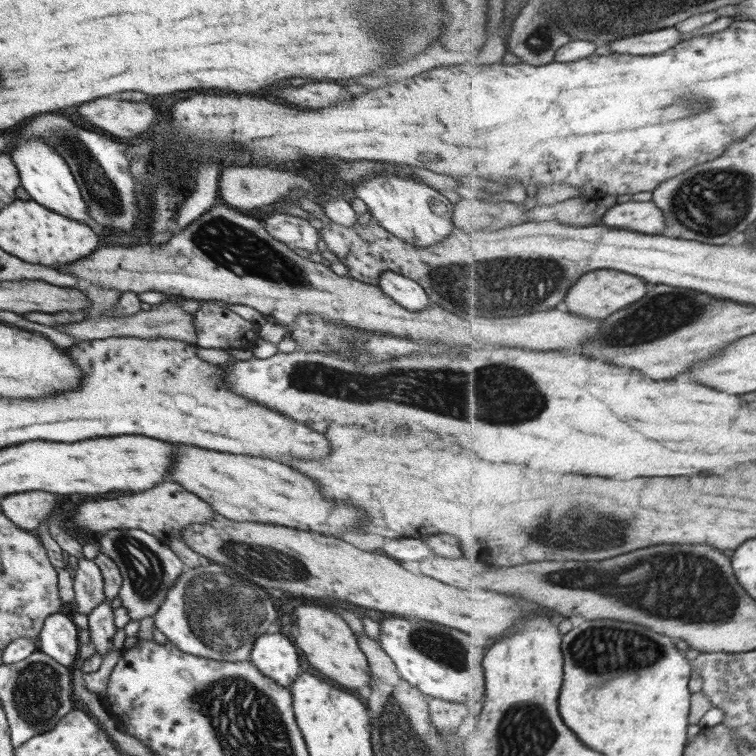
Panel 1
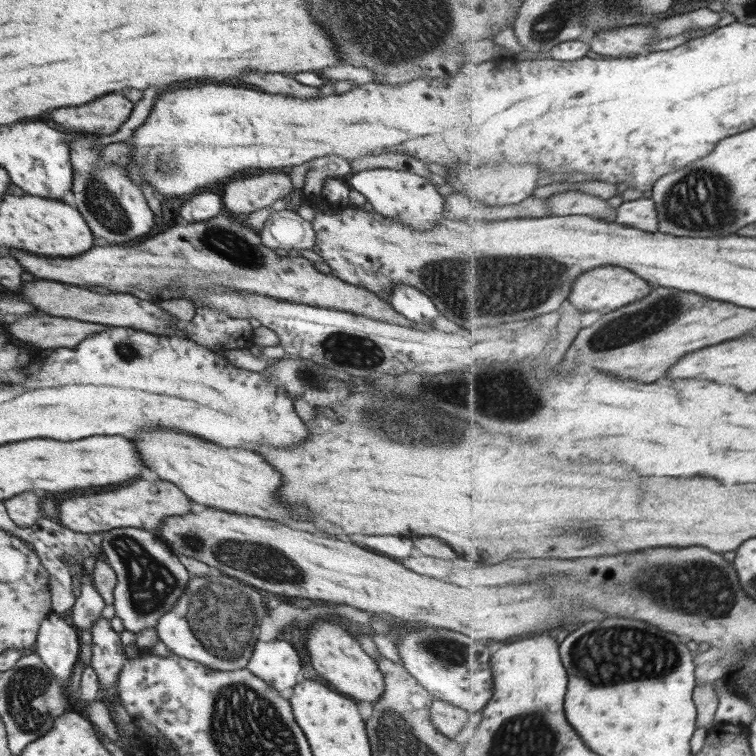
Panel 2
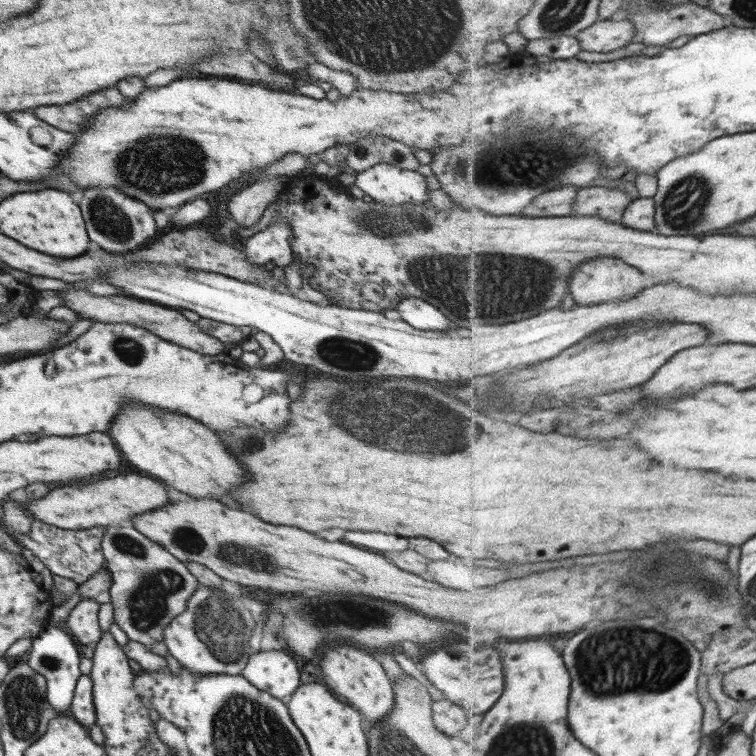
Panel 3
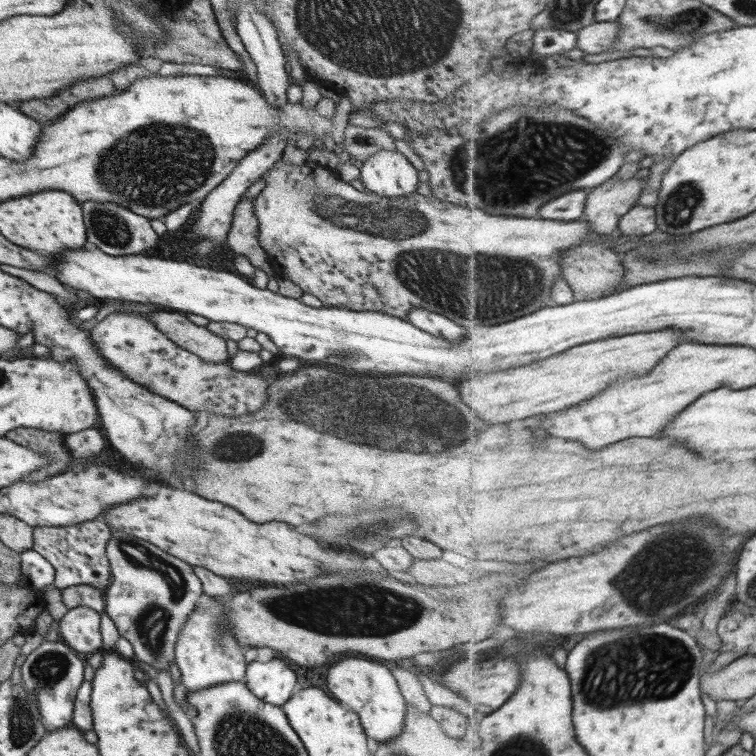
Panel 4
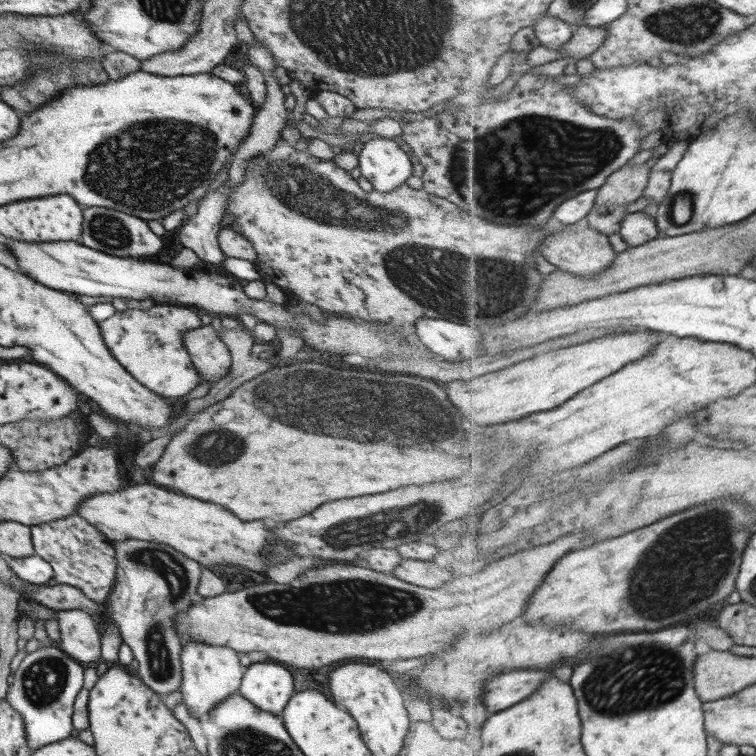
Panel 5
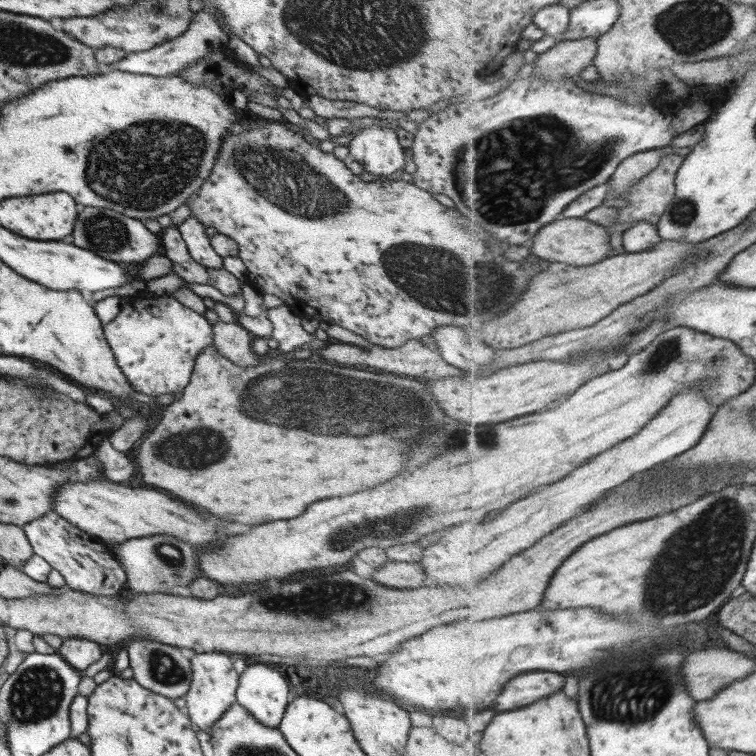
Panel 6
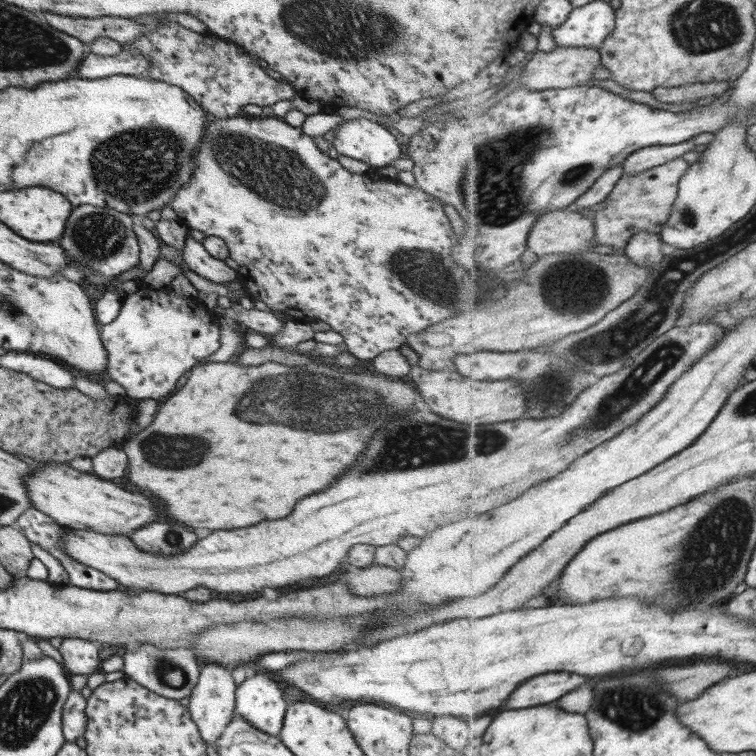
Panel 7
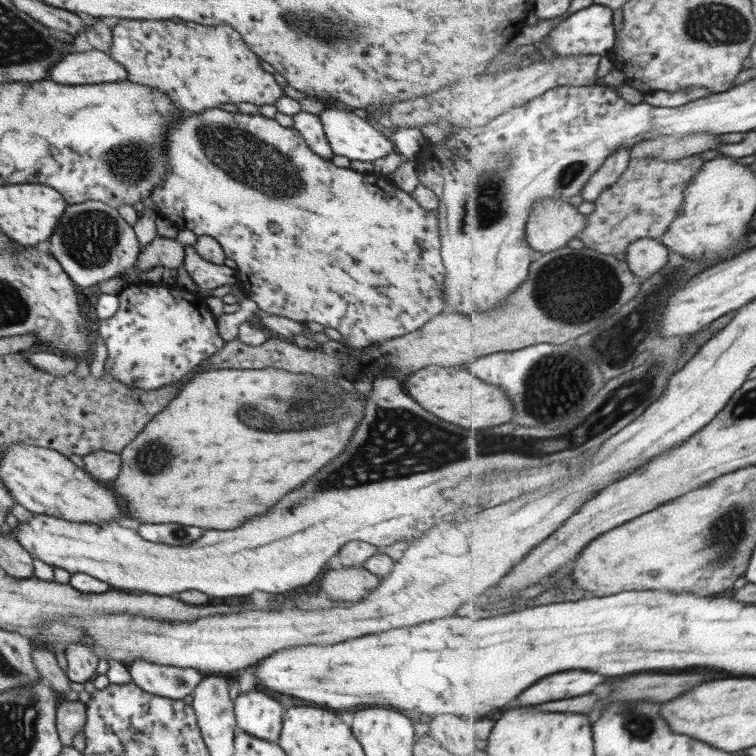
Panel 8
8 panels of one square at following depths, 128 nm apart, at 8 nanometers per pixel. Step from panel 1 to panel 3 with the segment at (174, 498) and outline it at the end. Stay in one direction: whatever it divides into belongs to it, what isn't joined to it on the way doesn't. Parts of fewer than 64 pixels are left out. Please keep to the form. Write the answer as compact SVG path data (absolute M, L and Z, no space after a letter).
M128 474L118 478L104 478L100 482L56 487L41 499L28 501L27 511L34 520L64 530L82 530L95 527L108 528L111 524L130 522L136 514L152 512L171 502L162 481L156 482L146 476Z

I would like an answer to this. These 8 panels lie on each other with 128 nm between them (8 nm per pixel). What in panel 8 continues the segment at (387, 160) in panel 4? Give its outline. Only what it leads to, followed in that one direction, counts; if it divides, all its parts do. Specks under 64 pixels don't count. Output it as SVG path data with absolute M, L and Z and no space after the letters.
M325 109L318 118L324 125L332 152L350 161L374 162L395 150L392 138L387 138L380 128L372 127L352 112Z

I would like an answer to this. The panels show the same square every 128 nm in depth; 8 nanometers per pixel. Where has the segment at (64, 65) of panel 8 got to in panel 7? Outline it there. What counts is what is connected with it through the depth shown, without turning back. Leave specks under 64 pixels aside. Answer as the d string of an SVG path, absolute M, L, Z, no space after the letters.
M122 52L117 56L98 56L93 53L84 55L80 67L72 78L98 80L108 76L145 76L150 62L144 56Z

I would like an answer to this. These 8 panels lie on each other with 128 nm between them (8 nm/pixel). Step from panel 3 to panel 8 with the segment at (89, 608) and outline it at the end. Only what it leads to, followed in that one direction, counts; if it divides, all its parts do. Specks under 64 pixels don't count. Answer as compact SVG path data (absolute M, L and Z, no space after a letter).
M70 643L65 648L67 677L70 681L85 683L97 676L98 658L93 648L86 643Z

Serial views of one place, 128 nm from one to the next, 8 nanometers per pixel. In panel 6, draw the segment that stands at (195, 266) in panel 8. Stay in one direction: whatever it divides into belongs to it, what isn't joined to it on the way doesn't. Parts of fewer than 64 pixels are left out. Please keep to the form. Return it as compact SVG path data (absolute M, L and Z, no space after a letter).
M190 216L177 227L187 244L191 257L196 262L206 268L223 268L223 257L212 248L211 238L205 233L207 230L205 224L202 224L196 217Z

